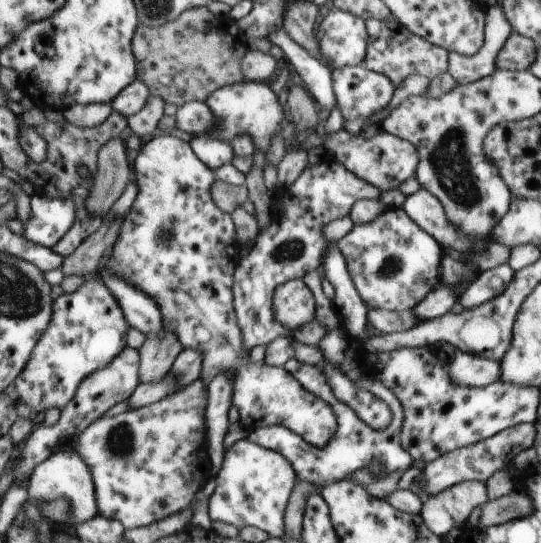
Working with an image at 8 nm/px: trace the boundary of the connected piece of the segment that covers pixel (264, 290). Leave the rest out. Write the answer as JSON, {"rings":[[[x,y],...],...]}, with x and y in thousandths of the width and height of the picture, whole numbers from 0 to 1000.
{"rings":[[[610,284],[582,302],[567,304],[549,330],[505,368],[506,396],[501,411],[477,425],[468,455],[442,481],[431,510],[433,569],[440,599],[447,602],[453,654],[471,635],[494,635],[512,619],[527,617],[553,632],[582,637],[604,613],[601,602],[579,586],[549,606],[523,606],[503,575],[506,532],[534,516],[558,512],[599,484],[610,446],[595,431],[595,418],[645,396],[662,368],[701,366],[704,352],[645,319]]]}

